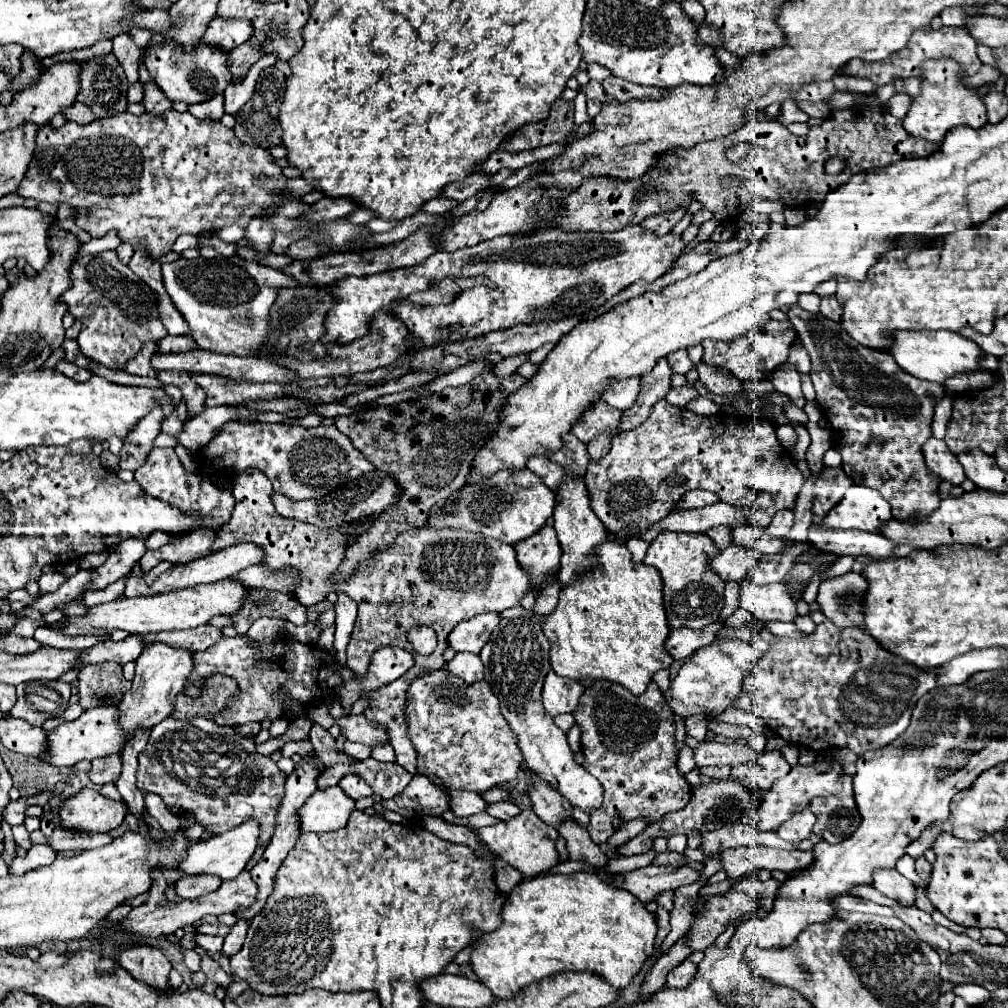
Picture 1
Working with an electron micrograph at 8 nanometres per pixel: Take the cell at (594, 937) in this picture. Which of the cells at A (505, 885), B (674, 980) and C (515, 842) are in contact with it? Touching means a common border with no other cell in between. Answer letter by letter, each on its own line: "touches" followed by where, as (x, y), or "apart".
A: touches (516, 885)
B: apart
C: touches (536, 875)

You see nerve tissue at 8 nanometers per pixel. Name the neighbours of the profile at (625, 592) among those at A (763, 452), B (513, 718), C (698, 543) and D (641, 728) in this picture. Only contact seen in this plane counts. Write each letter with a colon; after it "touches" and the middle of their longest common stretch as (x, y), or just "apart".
A: touches (617, 540)
B: touches (549, 646)
C: touches (662, 591)
D: touches (624, 686)

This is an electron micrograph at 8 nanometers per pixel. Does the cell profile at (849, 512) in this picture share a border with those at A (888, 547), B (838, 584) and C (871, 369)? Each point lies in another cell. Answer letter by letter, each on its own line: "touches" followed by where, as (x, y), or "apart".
A: touches (846, 529)
B: apart
C: touches (879, 493)

